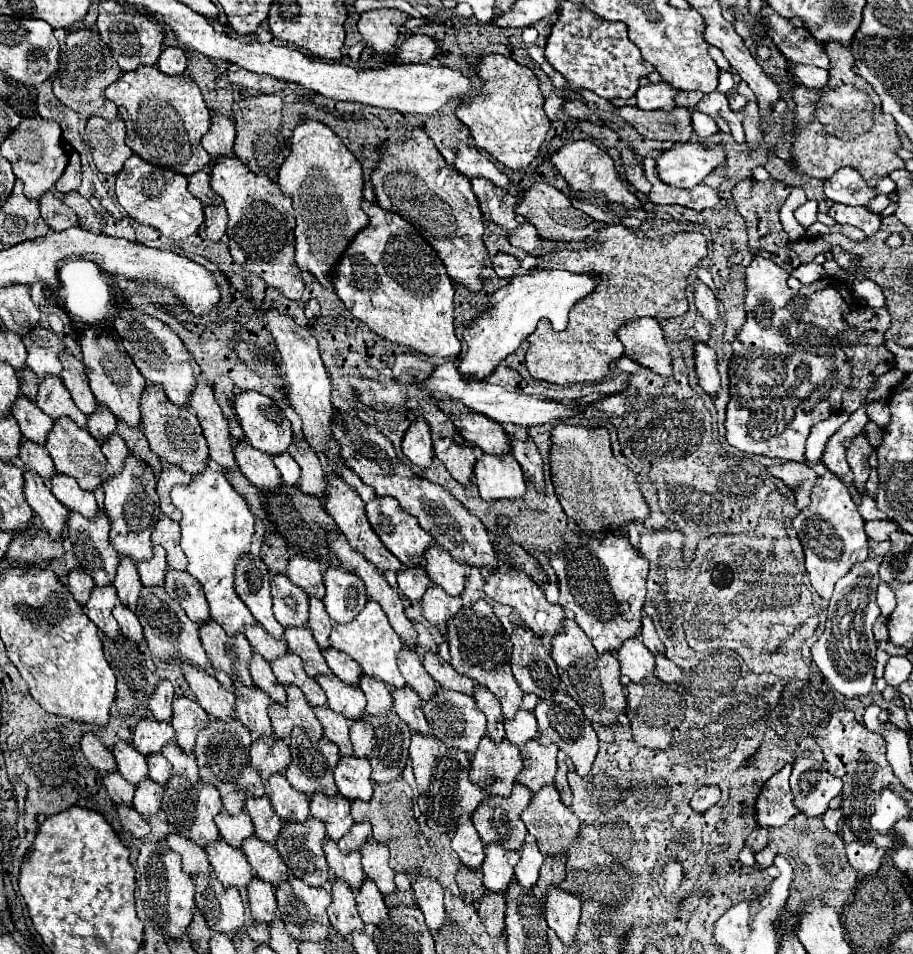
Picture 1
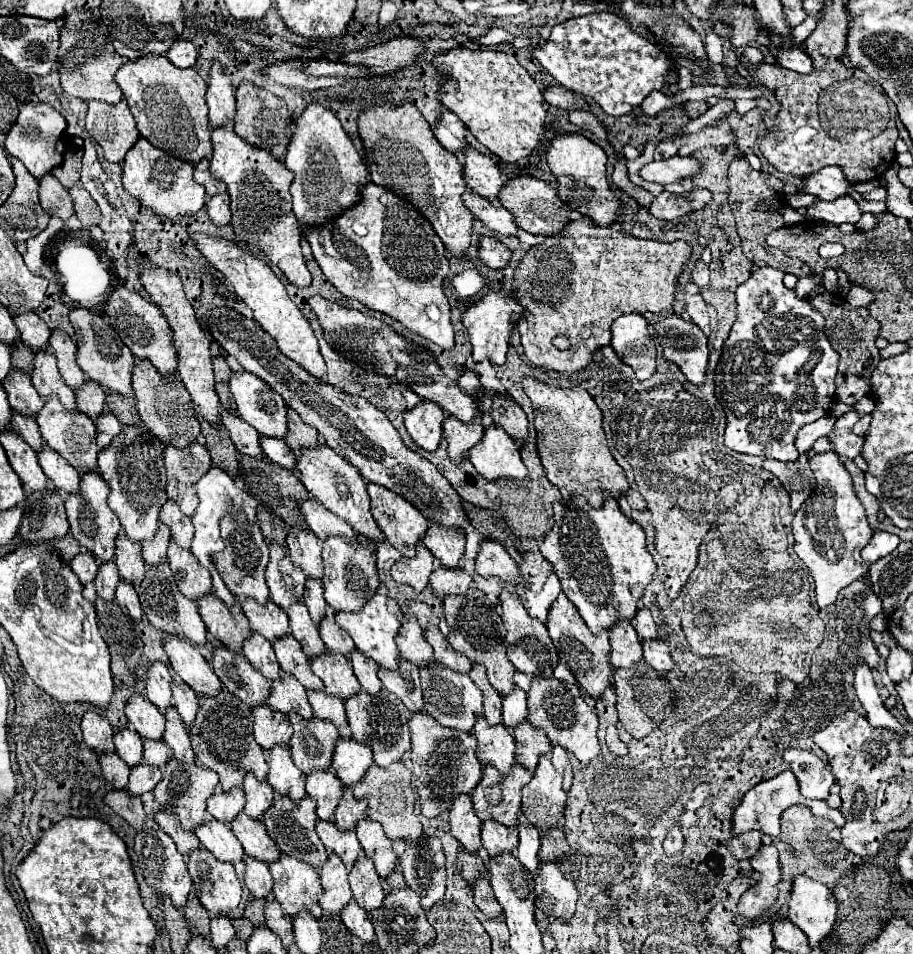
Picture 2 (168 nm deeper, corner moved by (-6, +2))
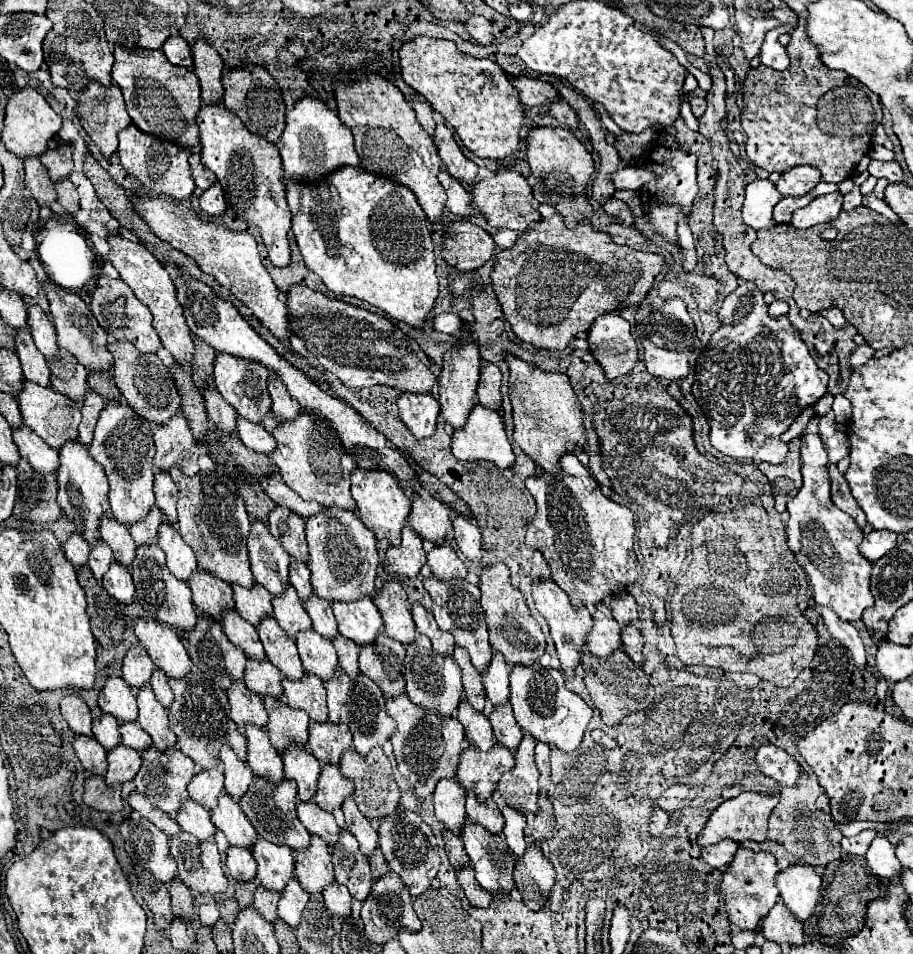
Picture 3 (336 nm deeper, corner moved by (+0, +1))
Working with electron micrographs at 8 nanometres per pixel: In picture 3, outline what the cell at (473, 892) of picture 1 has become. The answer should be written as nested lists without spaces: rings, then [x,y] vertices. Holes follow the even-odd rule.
[[[444,831],[444,841],[446,841],[446,853],[448,853],[448,859],[450,859],[450,865],[456,871],[468,867],[470,861],[468,861],[468,855],[464,851],[462,839],[454,831]]]

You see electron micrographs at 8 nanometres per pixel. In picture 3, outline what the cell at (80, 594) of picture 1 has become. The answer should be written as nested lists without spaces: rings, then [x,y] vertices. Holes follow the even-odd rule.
[[[78,533],[70,535],[62,549],[64,549],[66,559],[68,559],[76,569],[80,569],[80,567],[86,567],[86,565],[88,565],[90,545],[88,545],[84,539],[80,539],[80,535],[78,535]]]

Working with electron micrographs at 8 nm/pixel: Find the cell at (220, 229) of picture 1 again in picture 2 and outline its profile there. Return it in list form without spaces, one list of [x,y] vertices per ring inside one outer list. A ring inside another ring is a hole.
[[[226,192],[212,196],[210,202],[206,204],[206,212],[216,226],[226,226],[230,222],[230,206],[228,204],[230,204],[230,200],[228,200]]]

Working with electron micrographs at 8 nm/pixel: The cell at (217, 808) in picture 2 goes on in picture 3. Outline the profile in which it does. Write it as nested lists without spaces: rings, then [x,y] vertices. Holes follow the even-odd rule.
[[[216,767],[210,771],[200,771],[188,785],[190,799],[200,803],[206,809],[214,809],[218,797],[224,793],[224,769]]]

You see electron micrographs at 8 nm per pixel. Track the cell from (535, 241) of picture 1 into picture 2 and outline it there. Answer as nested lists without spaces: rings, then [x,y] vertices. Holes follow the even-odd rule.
[[[466,190],[462,200],[464,200],[466,208],[472,212],[472,216],[482,220],[488,228],[492,228],[500,234],[506,234],[506,236],[514,236],[518,232],[518,226],[514,224],[514,216],[506,208],[496,206],[494,202],[478,196],[472,190]]]

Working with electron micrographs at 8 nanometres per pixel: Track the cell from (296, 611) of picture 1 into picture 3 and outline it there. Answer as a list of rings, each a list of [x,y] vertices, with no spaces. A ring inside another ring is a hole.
[[[254,521],[248,537],[248,553],[252,561],[252,575],[258,585],[272,595],[284,593],[288,585],[288,569],[292,557],[282,549],[262,521]]]

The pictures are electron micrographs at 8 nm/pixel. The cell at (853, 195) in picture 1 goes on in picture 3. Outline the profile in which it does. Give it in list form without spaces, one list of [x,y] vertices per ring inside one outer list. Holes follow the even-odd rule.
[[[796,167],[790,169],[780,177],[776,183],[776,189],[788,197],[788,195],[808,195],[814,191],[814,187],[820,183],[820,169],[816,167]]]

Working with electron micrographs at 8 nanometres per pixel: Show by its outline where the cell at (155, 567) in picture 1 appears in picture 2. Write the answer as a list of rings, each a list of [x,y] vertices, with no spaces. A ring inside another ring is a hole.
[[[158,524],[158,534],[154,534],[154,540],[144,540],[142,542],[142,556],[148,566],[164,562],[166,560],[166,550],[170,542],[170,528],[166,524]]]

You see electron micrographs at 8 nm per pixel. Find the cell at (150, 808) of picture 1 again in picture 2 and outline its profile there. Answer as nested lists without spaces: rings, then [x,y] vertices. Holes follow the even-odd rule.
[[[136,764],[134,768],[130,768],[130,780],[128,780],[126,790],[132,796],[140,796],[144,792],[154,790],[154,786],[160,782],[160,778],[162,778],[160,768],[154,768],[150,764]]]

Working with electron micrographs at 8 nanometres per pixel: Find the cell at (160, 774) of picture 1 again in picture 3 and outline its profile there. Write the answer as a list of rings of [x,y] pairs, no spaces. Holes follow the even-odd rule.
[[[122,723],[120,733],[122,733],[122,745],[132,747],[138,753],[152,747],[152,737],[148,737],[148,733],[144,733],[144,729],[140,729],[138,723]]]

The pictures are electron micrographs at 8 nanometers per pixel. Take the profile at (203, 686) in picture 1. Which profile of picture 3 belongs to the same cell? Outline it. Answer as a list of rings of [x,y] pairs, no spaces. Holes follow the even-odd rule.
[[[136,619],[134,631],[156,667],[170,679],[182,679],[192,671],[192,659],[174,629],[152,619]]]

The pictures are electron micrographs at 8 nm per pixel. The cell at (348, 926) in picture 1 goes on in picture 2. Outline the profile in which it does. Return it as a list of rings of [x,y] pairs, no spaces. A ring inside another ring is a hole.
[[[328,854],[326,864],[320,868],[320,884],[324,888],[322,896],[318,896],[318,904],[326,910],[326,912],[340,912],[346,902],[350,902],[352,892],[350,892],[350,884],[348,884],[348,872],[346,866],[342,864],[342,860],[334,854]]]

